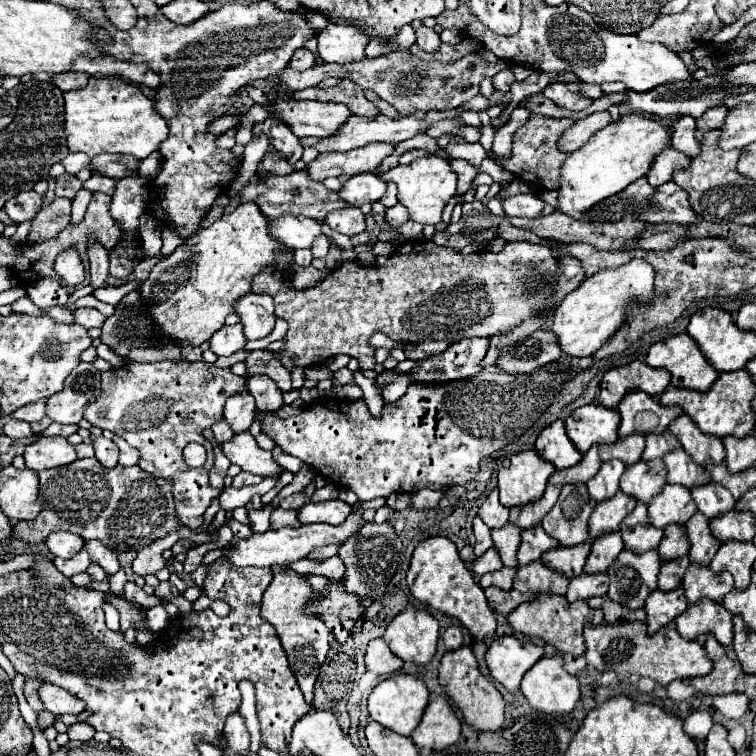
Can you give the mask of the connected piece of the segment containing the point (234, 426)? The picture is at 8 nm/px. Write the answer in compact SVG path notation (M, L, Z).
M242 391L240 395L234 395L226 401L224 419L228 421L228 425L234 433L248 431L254 417L256 417L256 407L254 407L254 399L248 391Z

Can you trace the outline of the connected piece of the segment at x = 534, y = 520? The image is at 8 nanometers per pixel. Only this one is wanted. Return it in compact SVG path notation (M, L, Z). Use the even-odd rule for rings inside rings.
M548 485L544 491L544 499L540 499L540 503L528 503L528 507L512 507L510 523L520 529L536 527L542 521L542 517L556 505L558 495L560 495L560 487Z

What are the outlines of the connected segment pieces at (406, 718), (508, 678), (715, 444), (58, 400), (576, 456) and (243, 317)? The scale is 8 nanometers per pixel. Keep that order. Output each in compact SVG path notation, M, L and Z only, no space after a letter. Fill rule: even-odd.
M402 673L392 675L392 677L384 679L382 683L378 683L368 697L370 717L374 721L378 721L380 725L388 727L390 731L396 731L406 737L418 727L426 705L428 705L428 689L426 689L424 681L418 679L416 675L402 675Z
M506 635L492 641L490 649L486 651L486 663L490 675L502 683L512 695L520 691L520 681L524 673L544 655L540 645L528 641L528 647L520 643L516 637Z
M688 415L676 419L676 423L672 423L672 427L668 429L680 441L682 449L694 459L694 463L720 465L724 461L722 441L712 439L712 435L704 435L702 431L698 431L698 427L692 425L692 419L688 419Z
M80 361L66 377L64 389L48 397L46 415L56 423L80 423L84 409L100 395L100 371L92 363Z
M554 421L550 427L546 427L538 439L536 439L536 453L552 463L558 471L574 467L582 455L580 451L576 451L574 443L568 439L566 429L564 429L564 421Z
M248 293L244 299L236 301L236 313L244 325L244 335L248 341L264 339L274 329L274 303L268 295Z

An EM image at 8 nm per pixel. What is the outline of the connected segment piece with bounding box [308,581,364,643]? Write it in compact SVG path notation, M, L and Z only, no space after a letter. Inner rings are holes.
M332 581L328 591L318 595L318 603L308 607L308 611L316 611L340 643L346 641L356 623L364 617L364 607L360 607L356 595L348 595L344 587L340 587L340 581Z

